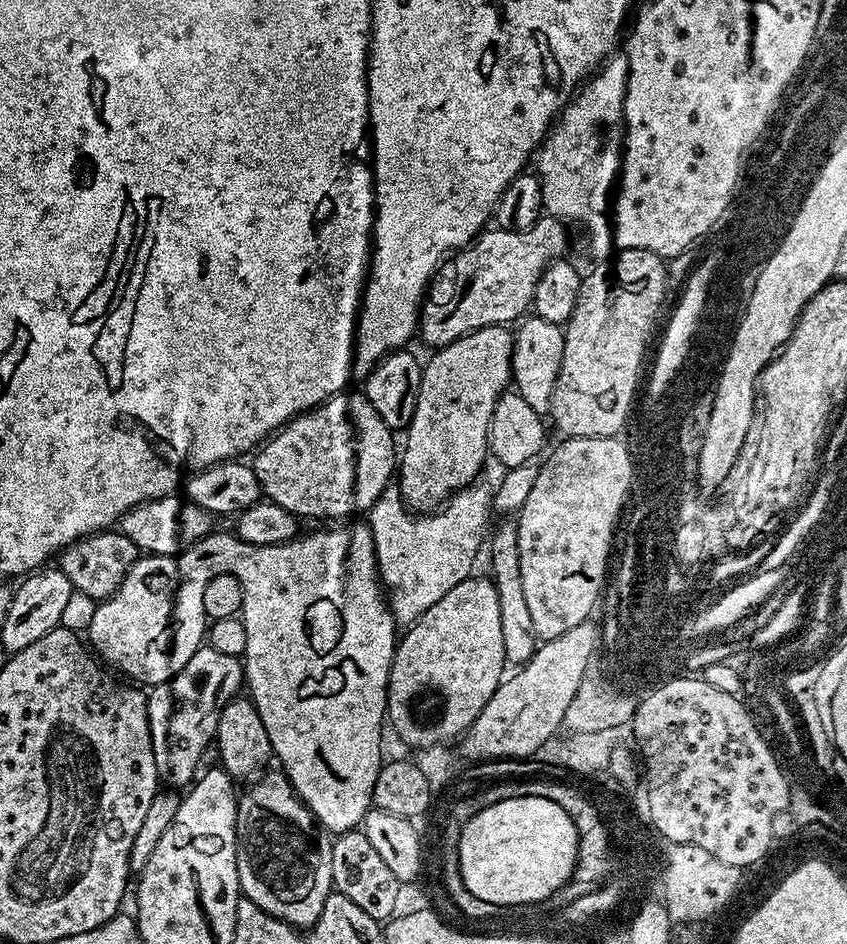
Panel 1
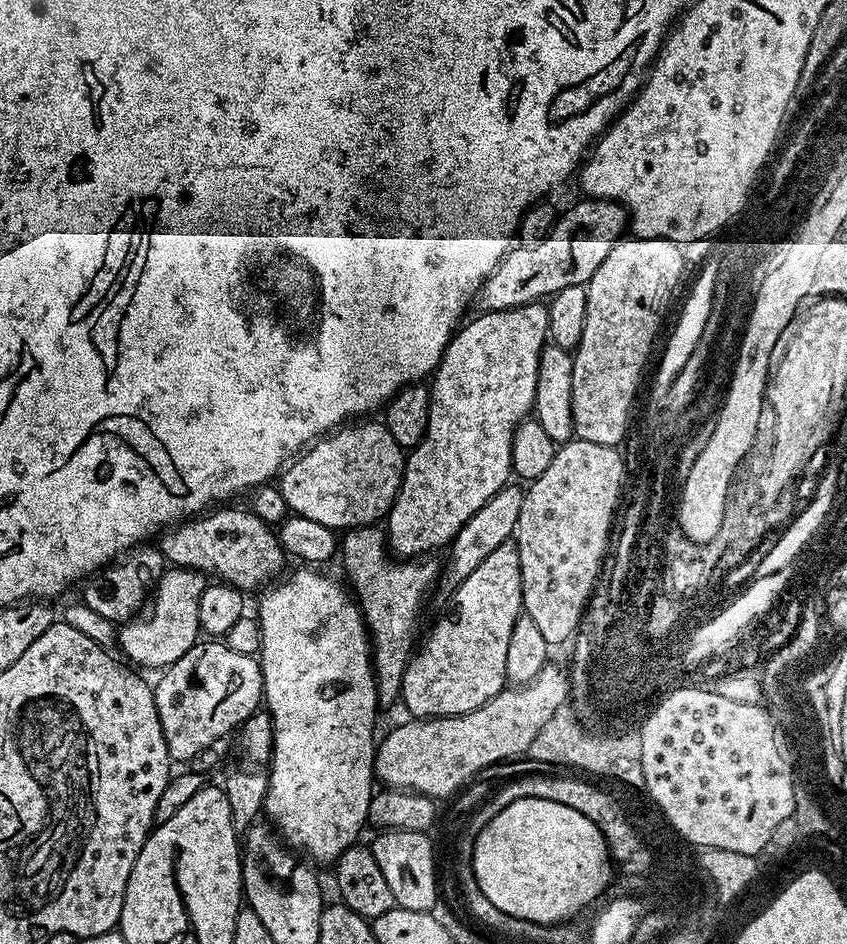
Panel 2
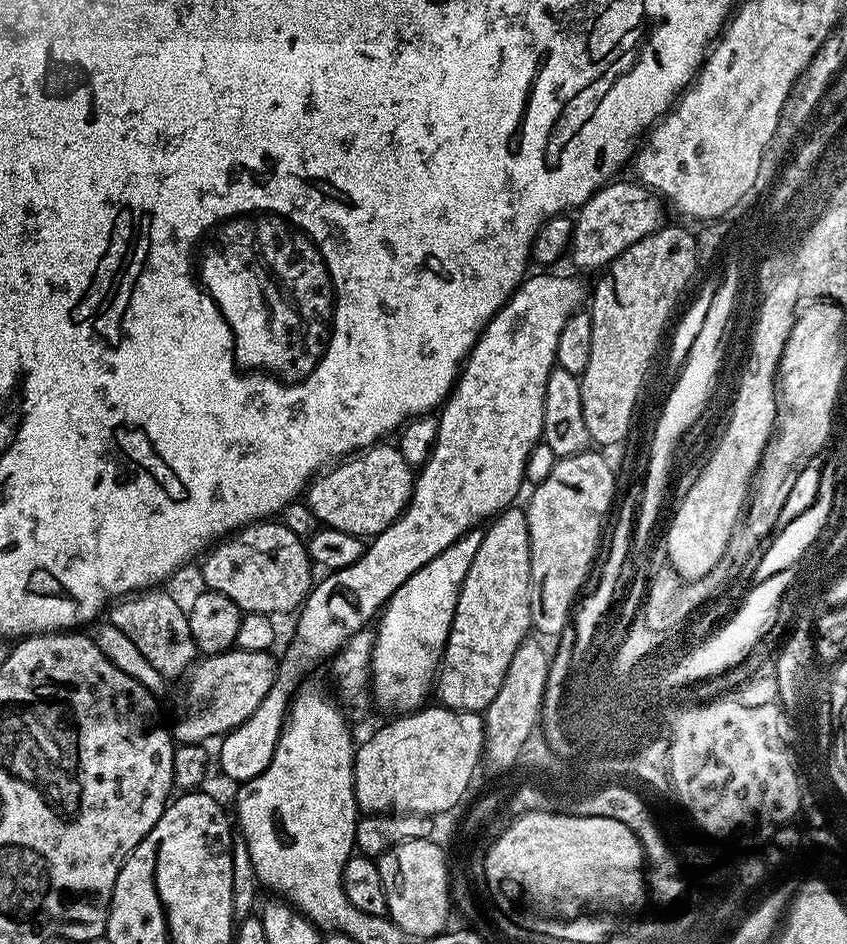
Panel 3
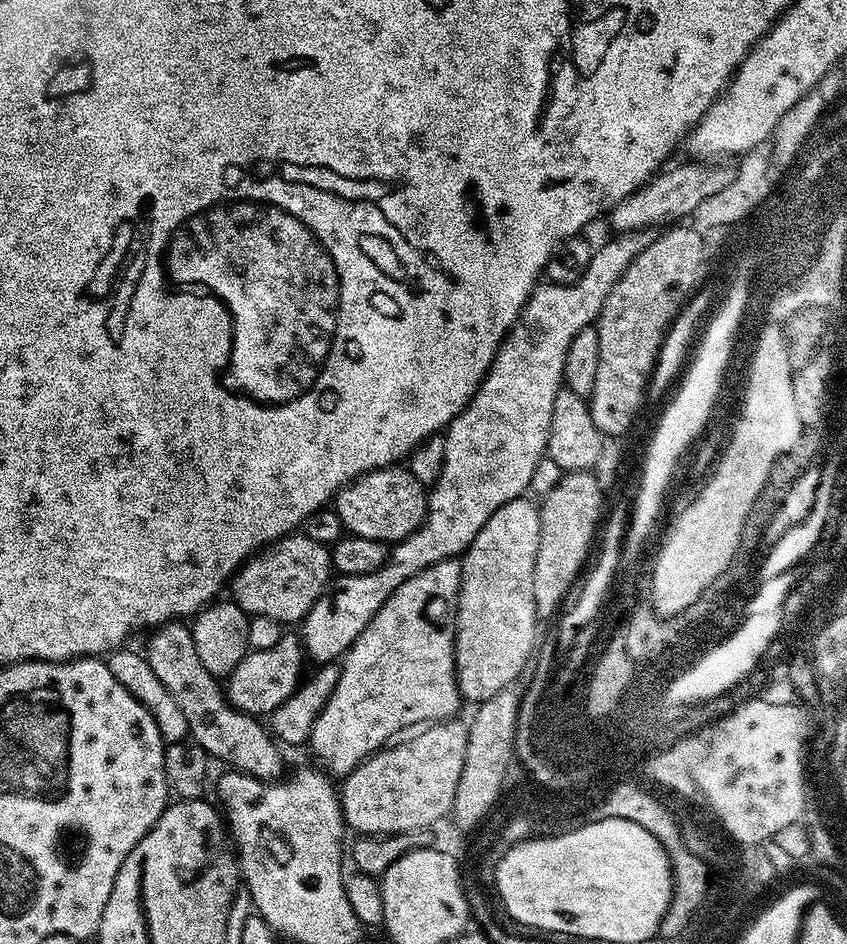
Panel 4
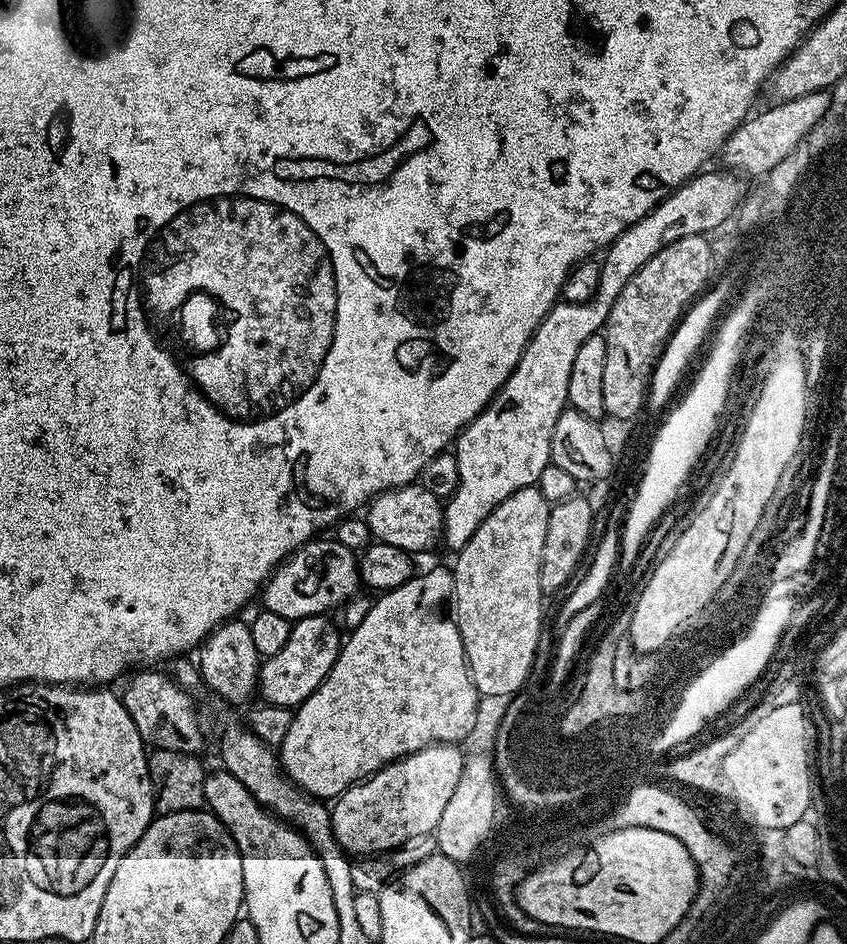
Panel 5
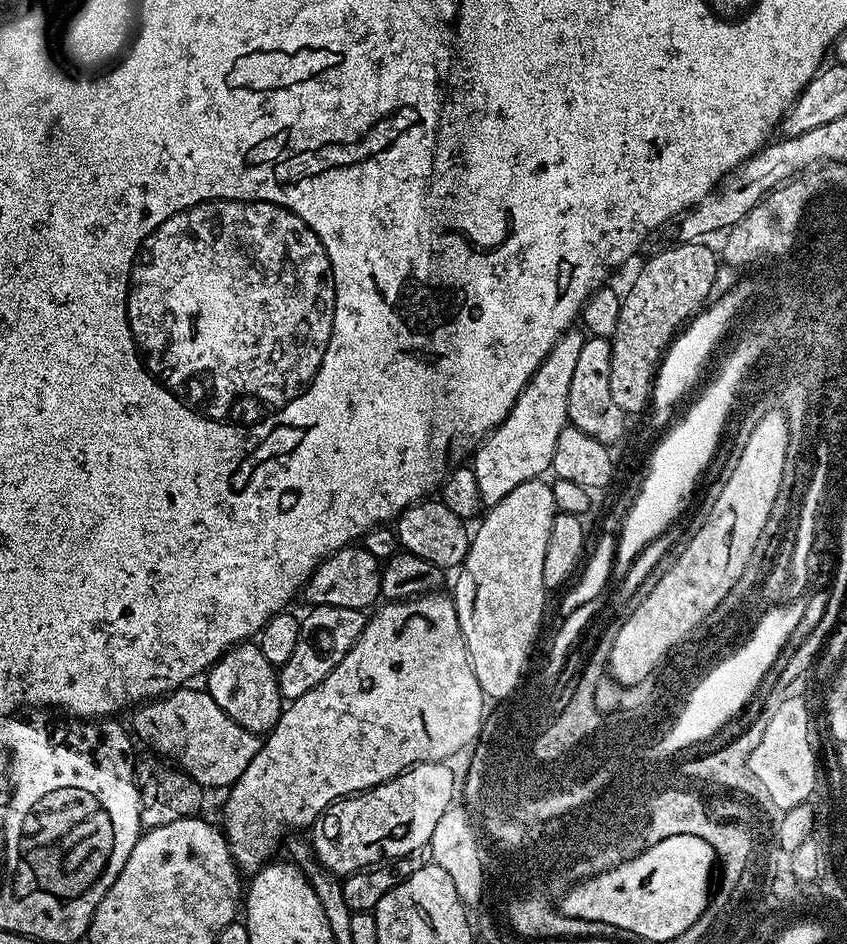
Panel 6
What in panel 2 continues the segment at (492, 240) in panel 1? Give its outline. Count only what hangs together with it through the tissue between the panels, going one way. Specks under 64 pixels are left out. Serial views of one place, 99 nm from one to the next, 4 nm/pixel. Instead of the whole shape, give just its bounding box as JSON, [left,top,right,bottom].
[478,198,628,312]

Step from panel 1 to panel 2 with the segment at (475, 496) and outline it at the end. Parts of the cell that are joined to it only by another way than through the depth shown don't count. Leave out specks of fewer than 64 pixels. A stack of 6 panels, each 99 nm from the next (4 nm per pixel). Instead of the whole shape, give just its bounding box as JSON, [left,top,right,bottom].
[338,526,436,709]

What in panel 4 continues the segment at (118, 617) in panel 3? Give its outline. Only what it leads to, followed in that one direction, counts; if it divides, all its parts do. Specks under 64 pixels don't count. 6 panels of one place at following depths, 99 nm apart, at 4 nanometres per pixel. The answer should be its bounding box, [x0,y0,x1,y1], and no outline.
[142,622,286,782]

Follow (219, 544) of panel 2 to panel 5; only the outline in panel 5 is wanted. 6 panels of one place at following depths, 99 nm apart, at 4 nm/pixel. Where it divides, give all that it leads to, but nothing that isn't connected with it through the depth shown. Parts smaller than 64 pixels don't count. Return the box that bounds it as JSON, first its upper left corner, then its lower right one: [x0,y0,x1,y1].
[262,538,361,622]

